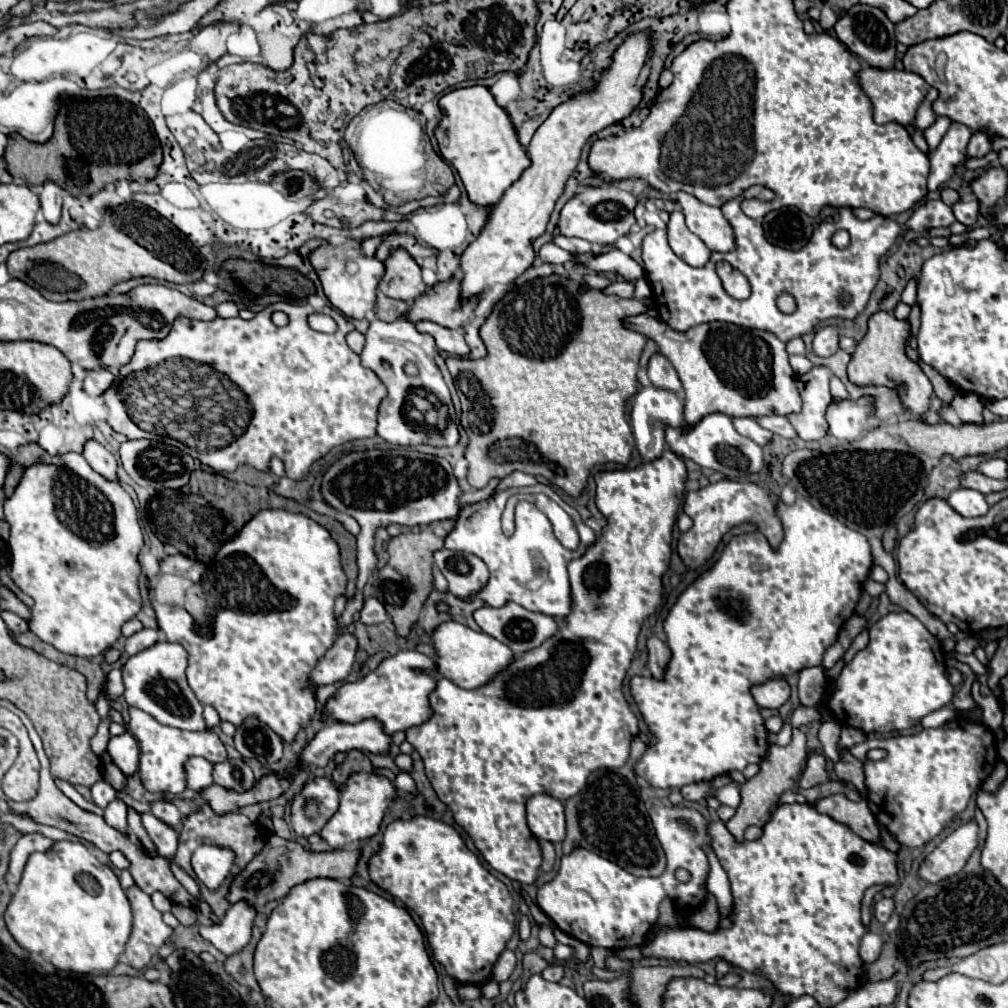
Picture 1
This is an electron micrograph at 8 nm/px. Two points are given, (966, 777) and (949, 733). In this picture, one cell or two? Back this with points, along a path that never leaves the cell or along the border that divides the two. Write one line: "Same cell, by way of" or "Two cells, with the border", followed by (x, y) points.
Same cell, by way of (962, 753)

